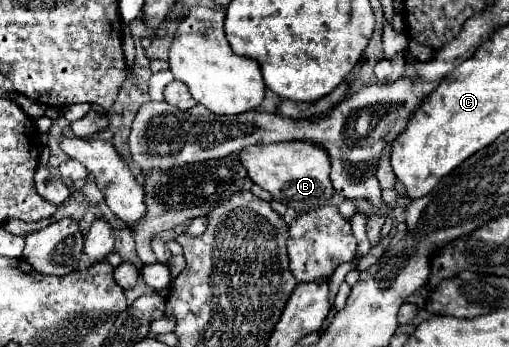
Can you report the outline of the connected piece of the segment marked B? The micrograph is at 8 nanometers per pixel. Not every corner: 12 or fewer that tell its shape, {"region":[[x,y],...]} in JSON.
{"region":[[309,142],[255,144],[247,176],[289,208],[319,208],[333,186]]}

